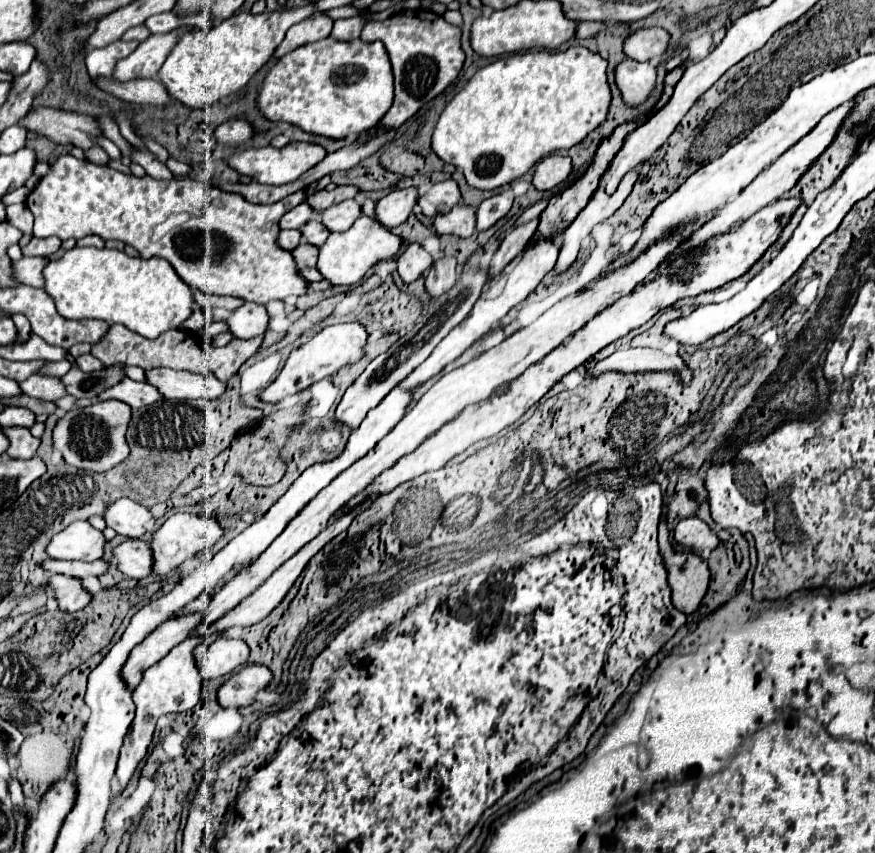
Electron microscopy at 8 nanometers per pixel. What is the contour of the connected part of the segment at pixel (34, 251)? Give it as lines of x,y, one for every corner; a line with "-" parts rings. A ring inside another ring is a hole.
32,238
28,242
28,246
22,248
24,256
50,256
60,248
60,240
58,238

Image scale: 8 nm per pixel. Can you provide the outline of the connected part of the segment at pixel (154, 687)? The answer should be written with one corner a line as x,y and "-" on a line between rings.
188,636
184,642
176,644
168,652
166,658
162,658
158,664
154,664
152,668
148,668
142,674
140,684
132,692
132,700
136,704
136,716
134,716
134,722
132,722
128,734
124,736
124,746
120,748
120,758
118,758
118,764
116,764
116,776
118,776
122,788
126,788
128,780
132,778
132,774
134,774
134,770
138,766
138,762
146,756
148,744
150,744
152,734
154,734
156,720
160,716
168,714
168,712
184,712
184,710
190,710
190,708
194,708
198,704
202,678
200,678
200,672
198,672
198,668
194,664
192,652
202,640
204,638
200,638
200,636

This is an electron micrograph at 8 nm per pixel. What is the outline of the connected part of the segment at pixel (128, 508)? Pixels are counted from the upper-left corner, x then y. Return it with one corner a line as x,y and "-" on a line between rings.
120,498
112,502
104,510
102,518
108,528
116,530
116,534
124,538
142,538
154,524
150,510
130,498

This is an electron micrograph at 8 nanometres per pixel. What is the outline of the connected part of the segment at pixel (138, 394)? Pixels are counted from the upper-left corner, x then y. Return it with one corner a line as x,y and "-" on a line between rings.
124,378
116,386
98,394
94,398
94,402
96,400
120,400
120,402
126,402
130,408
136,410
136,408
150,406
150,404
162,400
162,394
158,394
156,388
150,386
148,382
134,382
130,378

